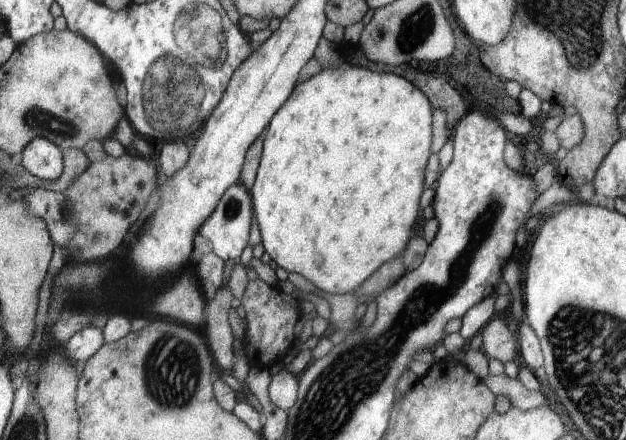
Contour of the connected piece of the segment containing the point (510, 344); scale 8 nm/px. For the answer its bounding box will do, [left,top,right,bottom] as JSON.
[481,316,516,364]

